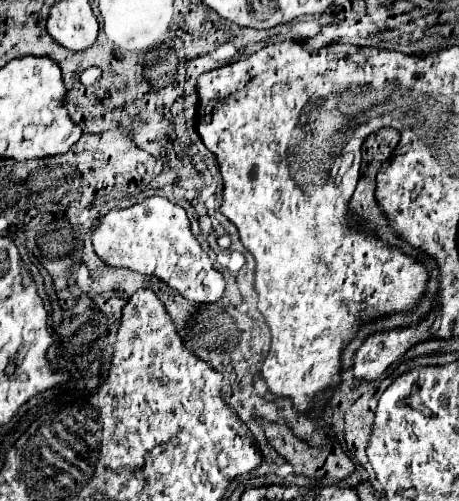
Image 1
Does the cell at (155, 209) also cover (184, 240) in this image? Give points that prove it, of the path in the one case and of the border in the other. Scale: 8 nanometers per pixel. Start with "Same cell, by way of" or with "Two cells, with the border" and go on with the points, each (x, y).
Same cell, by way of (169, 225)

